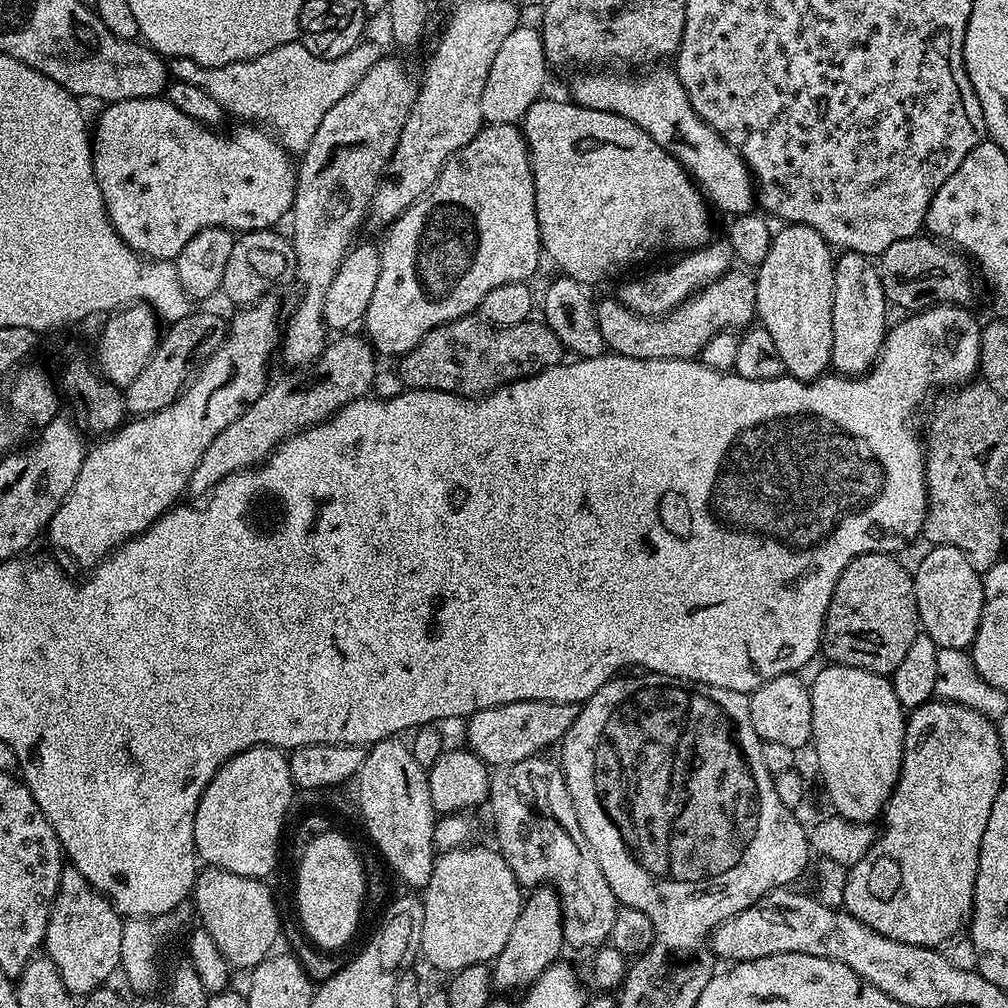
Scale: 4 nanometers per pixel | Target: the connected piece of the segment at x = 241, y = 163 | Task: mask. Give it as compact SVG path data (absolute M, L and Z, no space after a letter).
M151 96L150 98L130 98L129 100L114 100L100 117L94 120L94 131L91 133L92 165L98 186L102 190L104 205L108 211L110 222L114 230L135 252L150 260L175 261L177 254L194 238L196 234L207 228L230 228L233 233L253 232L263 228L275 229L280 219L287 217L292 210L292 203L296 197L296 169L293 157L288 149L281 146L280 141L263 127L247 122L237 123L237 128L229 130L225 136L219 136L219 131L201 124L188 114L184 114L169 102L167 98Z

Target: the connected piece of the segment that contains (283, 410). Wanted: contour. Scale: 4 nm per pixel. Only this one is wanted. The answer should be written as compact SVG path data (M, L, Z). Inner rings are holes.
M356 334L341 335L333 344L331 341L315 364L289 371L292 373L277 384L269 383L264 393L206 446L206 454L202 454L202 462L198 462L188 483L187 495L207 497L230 474L263 464L283 440L329 420L342 406L365 399L378 371L378 356L363 335L352 335Z

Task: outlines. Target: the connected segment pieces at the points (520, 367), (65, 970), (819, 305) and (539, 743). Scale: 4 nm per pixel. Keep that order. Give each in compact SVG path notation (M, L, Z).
M473 314L430 330L430 334L423 336L414 350L399 357L398 371L405 389L486 396L515 380L554 367L565 356L563 342L539 319L529 318L514 326L498 326Z
M66 866L60 875L56 897L50 910L50 918L46 926L46 934L42 945L43 951L52 959L58 974L62 974L62 982L66 990L77 998L87 997L88 993L96 988L107 985L112 975L117 975L120 968L120 958L122 947L124 920L117 912L111 900L105 898L103 894L74 867Z
M785 223L784 228L775 233L770 246L770 254L766 254L766 262L762 262L754 272L756 282L756 314L758 317L759 327L764 328L770 334L770 338L774 338L774 347L777 348L778 354L784 363L784 370L787 375L794 377L795 380L809 381L816 380L818 377L825 375L829 371L832 363L832 347L834 346L834 326L832 325L832 299L834 298L834 252L827 240L822 234L818 234L818 230L814 230L805 224L789 224Z
M519 700L509 704L499 704L486 710L478 710L467 717L467 747L479 760L489 766L503 766L522 762L526 758L543 753L544 748L559 745L566 730L574 726L578 708L574 704L559 704L545 700Z

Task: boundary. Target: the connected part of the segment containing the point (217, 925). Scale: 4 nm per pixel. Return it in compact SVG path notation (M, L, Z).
M204 866L197 871L196 884L191 890L191 903L196 903L199 923L214 938L218 950L233 969L251 970L273 951L282 936L282 919L276 900L263 879L234 874L225 868Z

